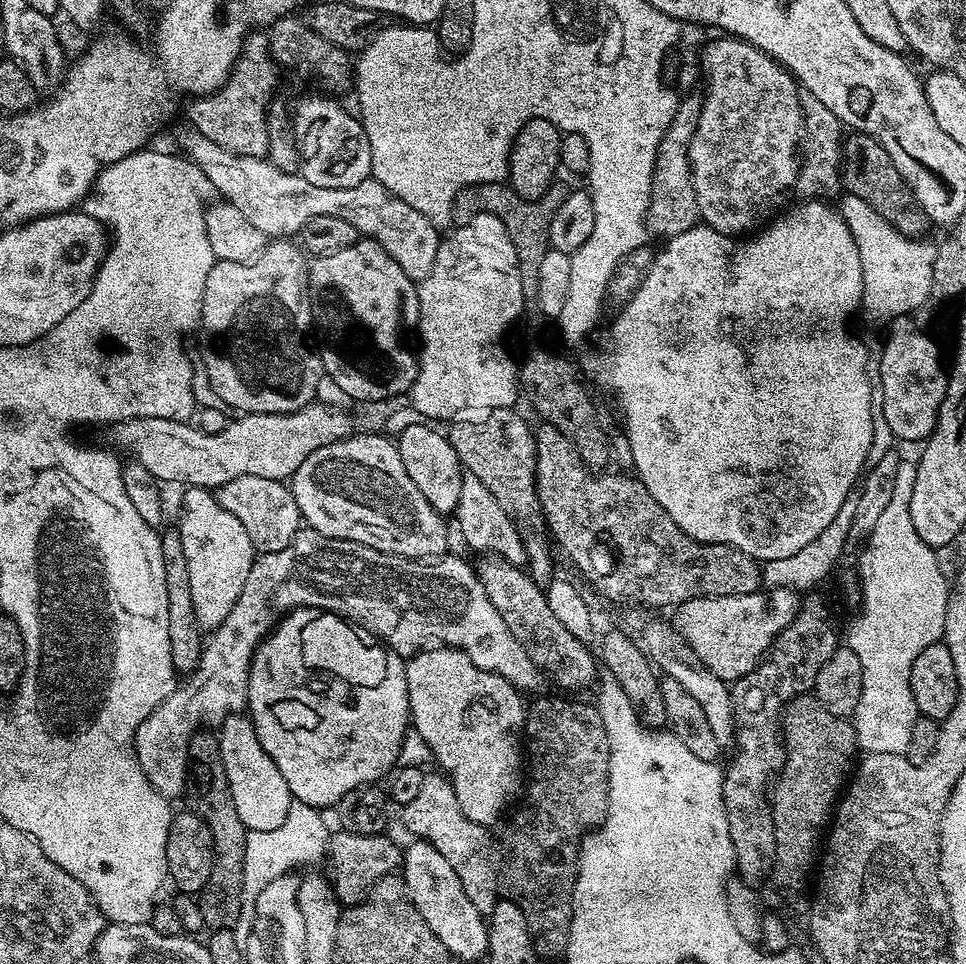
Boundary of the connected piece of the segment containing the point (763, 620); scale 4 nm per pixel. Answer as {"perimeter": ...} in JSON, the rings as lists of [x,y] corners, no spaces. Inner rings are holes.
{"perimeter":[[[771,587],[750,594],[699,596],[675,609],[674,628],[679,639],[688,643],[695,663],[726,682],[735,682],[760,665],[778,634],[794,622],[800,601],[791,588]]]}

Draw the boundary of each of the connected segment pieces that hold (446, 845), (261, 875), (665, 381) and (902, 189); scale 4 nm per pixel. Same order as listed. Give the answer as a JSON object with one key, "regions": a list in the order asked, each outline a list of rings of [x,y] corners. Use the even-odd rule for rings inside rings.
{"regions":[[[[425,775],[418,794],[402,808],[404,824],[413,832],[413,837],[429,840],[434,850],[445,856],[446,862],[454,866],[454,874],[458,874],[458,882],[462,882],[462,890],[466,890],[466,898],[470,898],[480,912],[487,914],[494,910],[498,899],[498,889],[493,885],[496,853],[493,852],[492,841],[463,814],[448,777],[435,775]]],[[[294,802],[288,807],[286,822],[282,822],[278,830],[249,831],[246,856],[252,856],[252,880],[256,880],[256,884],[265,884],[294,862],[310,862],[315,865],[319,856],[321,859],[325,855],[330,839],[330,828],[324,825],[320,816],[323,816],[321,809]],[[260,844],[268,844],[268,848],[260,848]],[[256,868],[260,868],[260,872],[256,872]]],[[[808,198],[797,208],[789,210],[785,216],[777,215],[763,230],[749,235],[747,238],[733,238],[722,234],[718,230],[707,226],[697,226],[686,230],[682,234],[671,237],[664,248],[664,252],[656,252],[652,257],[652,263],[648,265],[644,281],[636,287],[634,295],[623,301],[620,313],[612,320],[612,325],[608,328],[608,337],[604,340],[604,345],[600,348],[600,353],[589,362],[588,368],[592,371],[592,380],[600,388],[605,388],[610,395],[616,399],[616,404],[620,407],[620,416],[624,419],[624,436],[628,439],[628,452],[632,455],[632,464],[635,475],[644,483],[646,490],[662,506],[662,510],[674,518],[674,522],[685,531],[690,538],[702,543],[726,543],[736,547],[745,554],[750,555],[757,562],[767,560],[787,558],[790,554],[795,554],[802,546],[807,546],[822,530],[829,525],[838,510],[842,510],[849,503],[866,465],[869,463],[868,451],[872,445],[872,418],[874,415],[874,384],[868,381],[868,352],[864,349],[864,344],[848,329],[848,323],[852,320],[852,315],[860,308],[862,298],[862,258],[858,258],[858,246],[854,246],[854,234],[850,234],[850,226],[846,226],[844,219],[840,217],[839,211],[832,208],[831,203],[825,202],[820,198]]],[[[852,134],[842,144],[842,163],[840,165],[840,179],[845,193],[862,198],[870,210],[874,210],[894,230],[898,230],[903,236],[920,238],[924,231],[930,228],[930,221],[920,204],[914,198],[914,194],[908,189],[908,183],[898,174],[898,166],[894,166],[890,154],[886,154],[884,147],[874,138],[863,134]]]]}

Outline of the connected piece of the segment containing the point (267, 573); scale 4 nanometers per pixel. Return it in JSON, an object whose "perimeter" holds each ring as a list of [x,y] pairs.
{"perimeter":[[[307,526],[301,527],[290,544],[282,546],[282,550],[260,552],[252,561],[250,575],[246,577],[246,586],[242,586],[242,594],[238,594],[238,602],[234,602],[230,614],[226,614],[226,622],[211,629],[205,639],[200,663],[191,669],[189,676],[192,677],[185,684],[183,681],[145,720],[140,721],[134,741],[136,761],[142,774],[146,774],[150,786],[154,786],[158,794],[169,798],[184,796],[184,783],[188,777],[189,735],[197,731],[198,726],[219,726],[225,716],[245,711],[252,655],[264,637],[296,608],[318,608],[347,614],[353,625],[364,624],[365,633],[405,658],[411,658],[429,646],[459,648],[468,655],[470,662],[474,662],[474,666],[506,678],[506,682],[513,684],[521,693],[539,693],[543,689],[540,687],[546,684],[544,673],[530,658],[530,654],[526,654],[522,642],[510,634],[510,626],[502,622],[502,614],[494,610],[490,598],[486,598],[486,590],[482,590],[475,567],[460,556],[448,555],[411,560],[405,556],[379,552],[358,542],[326,538],[326,534],[318,534]]]}

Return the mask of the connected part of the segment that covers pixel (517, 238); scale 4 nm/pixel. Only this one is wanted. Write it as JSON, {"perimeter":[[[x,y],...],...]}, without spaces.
{"perimeter":[[[557,178],[552,185],[537,200],[524,200],[507,183],[501,184],[470,184],[458,195],[452,203],[452,220],[457,225],[468,224],[470,218],[474,218],[479,212],[494,214],[506,226],[506,234],[510,234],[510,242],[514,242],[514,250],[518,254],[520,273],[525,281],[535,281],[538,274],[538,266],[550,247],[548,243],[548,231],[550,230],[550,218],[554,218],[554,210],[562,206],[562,202],[568,196],[570,188]]]}

